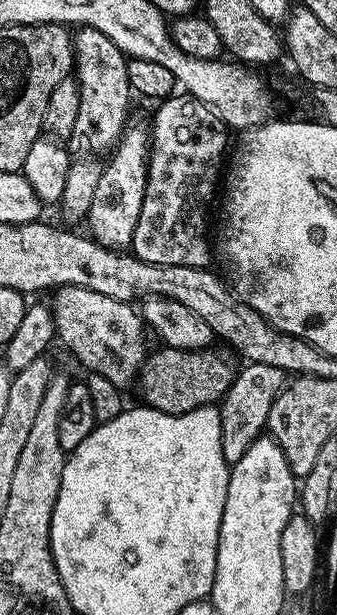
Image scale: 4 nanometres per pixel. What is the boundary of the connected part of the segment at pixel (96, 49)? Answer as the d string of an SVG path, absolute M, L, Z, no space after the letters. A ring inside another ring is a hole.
M78 27L73 32L74 65L78 80L78 92L80 93L80 114L76 117L76 129L72 129L68 140L68 147L78 157L98 157L101 151L109 152L121 139L124 126L127 124L126 113L130 109L132 92L128 81L128 69L126 68L127 56L104 33L100 33L91 27Z

